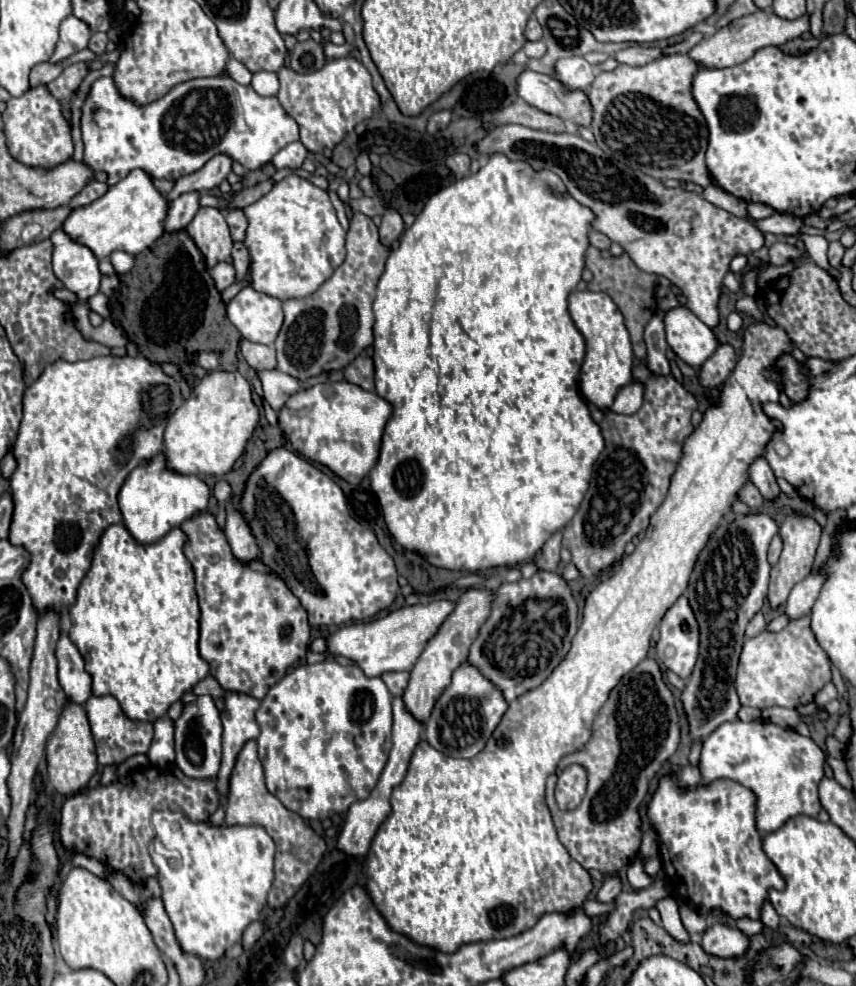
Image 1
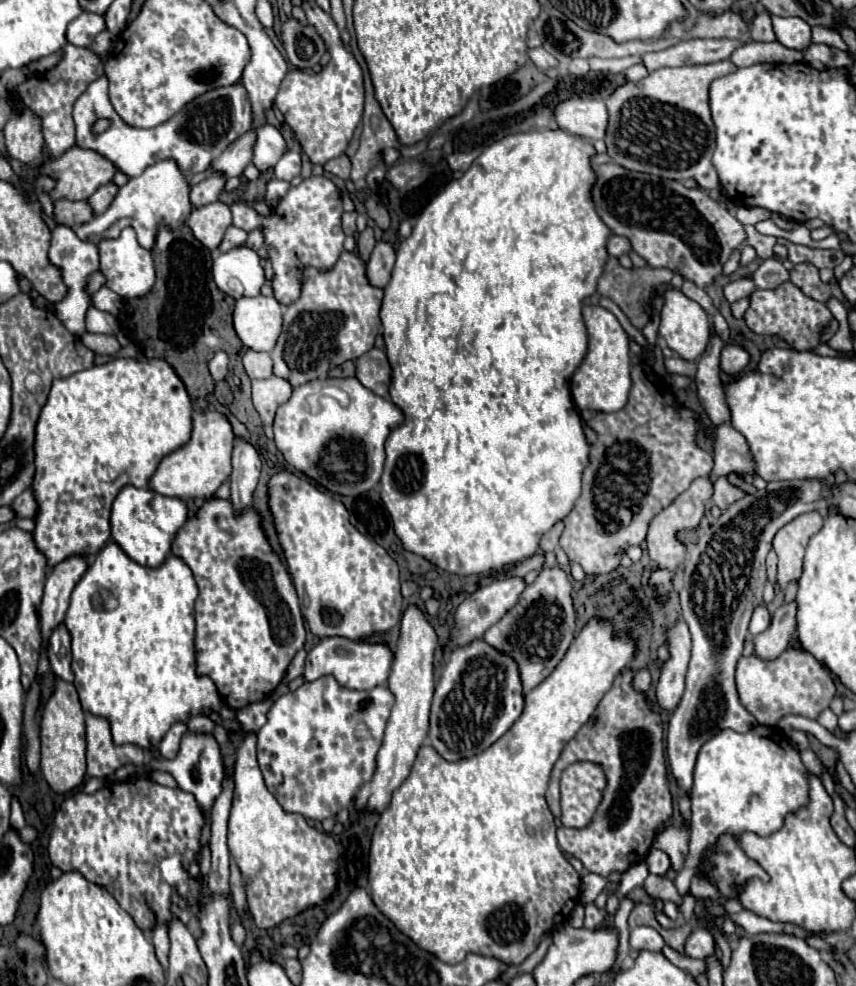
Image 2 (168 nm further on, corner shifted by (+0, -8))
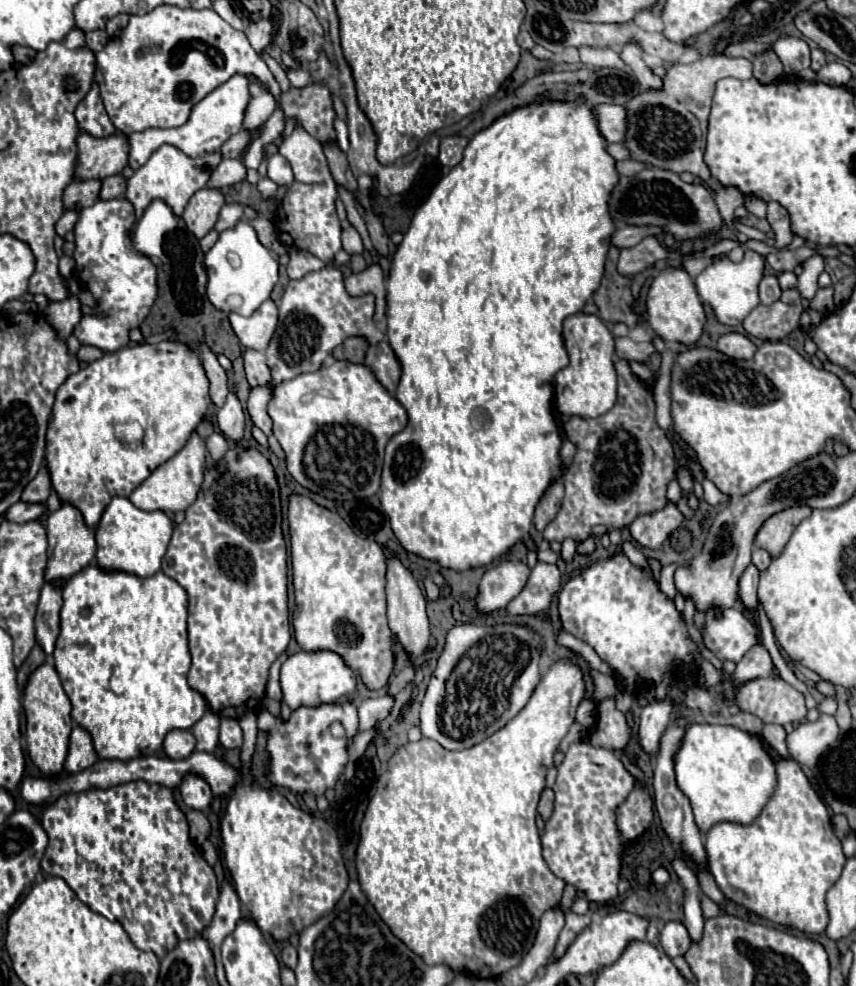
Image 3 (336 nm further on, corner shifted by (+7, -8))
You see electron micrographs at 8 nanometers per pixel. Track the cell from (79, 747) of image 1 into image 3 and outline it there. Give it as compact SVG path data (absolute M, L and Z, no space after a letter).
M50 661L42 663L28 677L28 683L24 687L22 707L24 707L24 713L26 713L26 743L28 743L28 755L30 755L32 763L44 775L62 773L66 753L68 753L70 729L72 729L70 699L64 693L60 677L58 677L58 673L56 673L56 669L54 669L54 665Z

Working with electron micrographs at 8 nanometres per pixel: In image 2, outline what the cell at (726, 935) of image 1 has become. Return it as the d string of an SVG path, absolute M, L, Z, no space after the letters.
M695 929L685 943L685 951L693 959L707 959L715 953L715 939L707 929Z

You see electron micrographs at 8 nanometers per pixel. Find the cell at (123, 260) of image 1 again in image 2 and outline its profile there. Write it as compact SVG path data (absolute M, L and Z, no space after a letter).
M131 227L123 229L117 239L107 239L99 243L99 255L101 255L101 273L107 277L107 287L121 297L141 297L151 291L155 283L155 267L151 251L139 247L135 239L135 231Z

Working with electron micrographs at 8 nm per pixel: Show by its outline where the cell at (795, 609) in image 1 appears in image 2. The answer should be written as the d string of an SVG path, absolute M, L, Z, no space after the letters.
M797 601L781 605L765 633L759 633L755 641L755 653L761 659L775 659L785 647L791 645L793 635L797 633Z

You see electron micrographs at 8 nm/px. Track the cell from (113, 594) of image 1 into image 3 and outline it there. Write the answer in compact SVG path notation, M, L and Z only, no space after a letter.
M88 565L64 585L64 605L60 611L60 635L54 647L54 665L72 701L72 719L90 733L94 751L100 759L130 761L154 755L166 733L172 729L190 729L206 711L204 697L190 689L186 675L190 669L188 651L188 595L162 571L140 579L136 575L102 571Z

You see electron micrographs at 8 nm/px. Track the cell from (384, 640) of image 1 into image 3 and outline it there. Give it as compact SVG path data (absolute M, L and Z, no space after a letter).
M300 651L284 661L280 669L280 687L282 687L282 703L288 705L290 711L294 711L300 709L302 705L334 703L340 697L348 697L356 689L356 675L332 651L316 651L316 653Z

